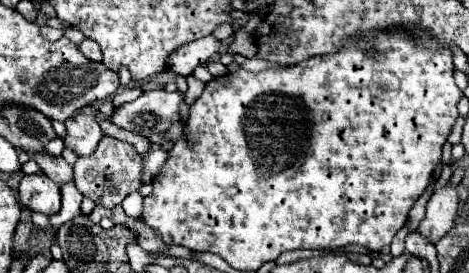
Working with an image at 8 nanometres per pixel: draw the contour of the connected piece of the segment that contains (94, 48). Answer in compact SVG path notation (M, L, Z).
M84 39L84 41L78 45L78 49L82 51L82 55L86 55L86 57L92 59L92 61L100 61L100 59L102 59L102 51L100 51L98 43L94 43L92 39Z

